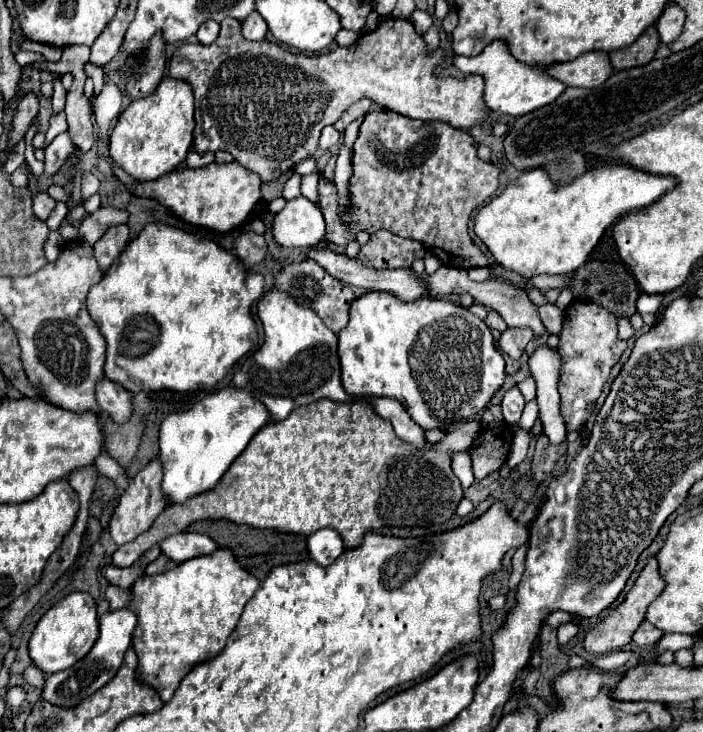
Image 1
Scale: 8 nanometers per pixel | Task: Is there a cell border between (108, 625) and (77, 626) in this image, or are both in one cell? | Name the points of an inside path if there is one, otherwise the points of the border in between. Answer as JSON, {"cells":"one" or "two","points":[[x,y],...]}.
{"cells":"two","points":[[46,675],[72,668],[73,664],[76,664],[89,653],[89,650],[91,650],[99,637],[99,619]]}

